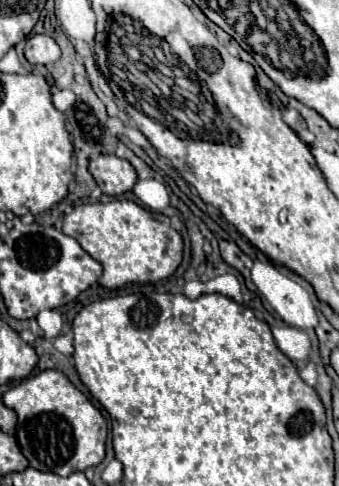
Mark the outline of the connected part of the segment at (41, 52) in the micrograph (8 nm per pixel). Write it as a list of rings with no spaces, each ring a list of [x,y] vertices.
[[[34,35],[26,41],[24,57],[32,65],[48,65],[60,59],[60,47],[50,35]]]

